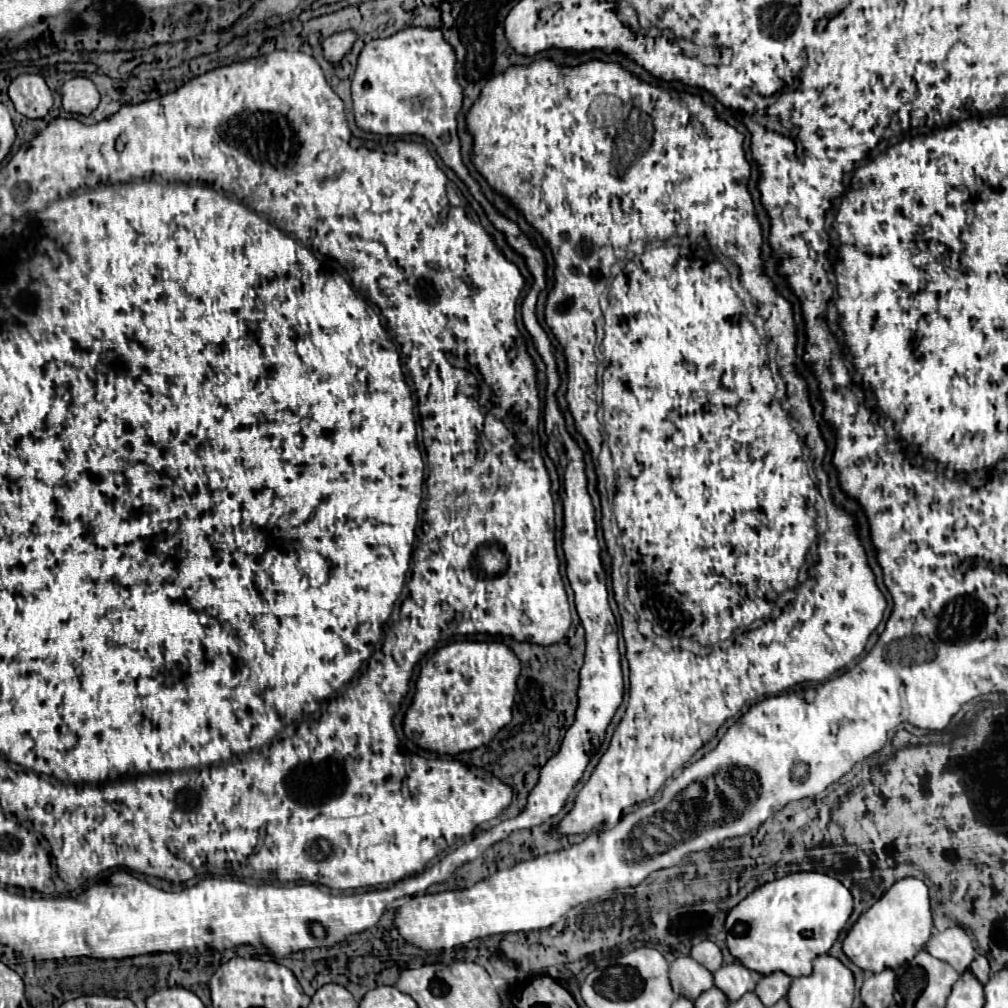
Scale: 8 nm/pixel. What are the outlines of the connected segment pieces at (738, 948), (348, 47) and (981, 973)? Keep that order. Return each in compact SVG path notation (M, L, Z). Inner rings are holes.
M797 872L789 874L785 878L767 882L759 886L753 894L749 894L743 902L739 902L729 914L725 922L727 932L727 948L729 952L749 970L755 970L759 974L771 974L771 972L785 972L787 976L809 976L811 974L811 962L825 954L833 942L837 940L839 932L847 924L853 910L853 898L851 892L835 878L819 872ZM809 930L811 936L803 936L801 932Z
M343 30L343 32L335 32L329 38L325 38L321 42L323 48L323 58L337 68L341 64L341 60L353 50L353 44L357 40L357 34L353 30Z
M977 954L977 956L975 956L975 960L971 962L969 970L975 974L975 978L977 978L981 984L985 984L985 982L987 982L987 978L989 978L989 962L987 962L987 958L985 958L985 956Z

